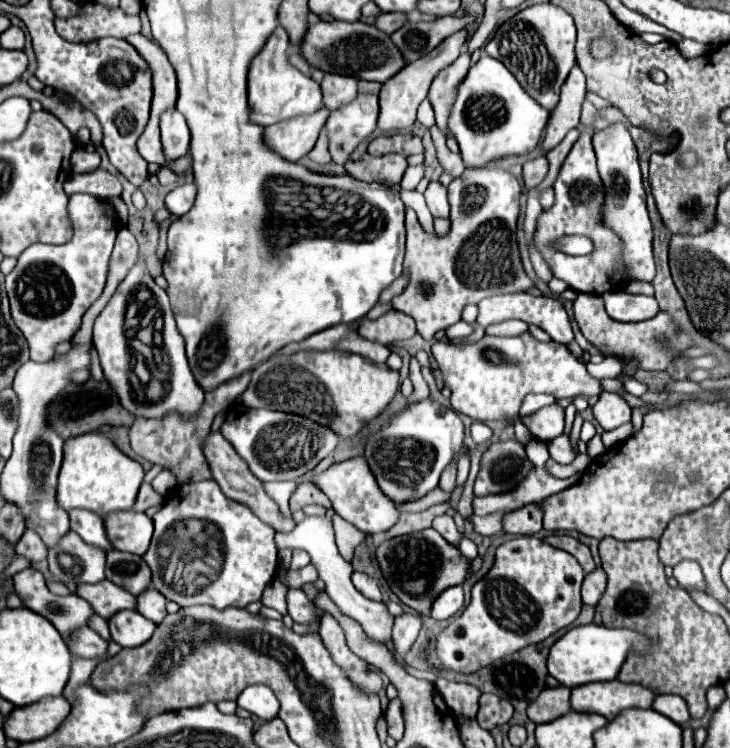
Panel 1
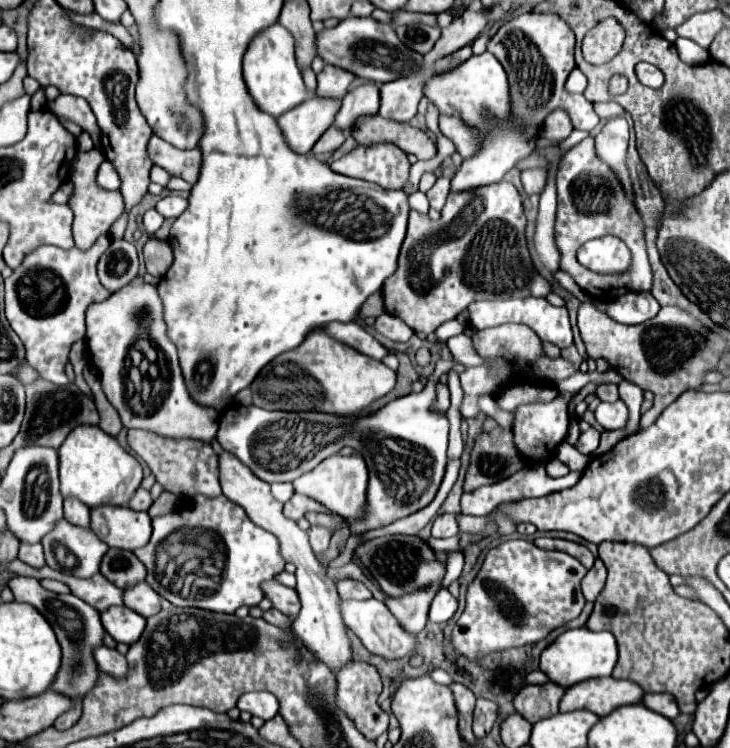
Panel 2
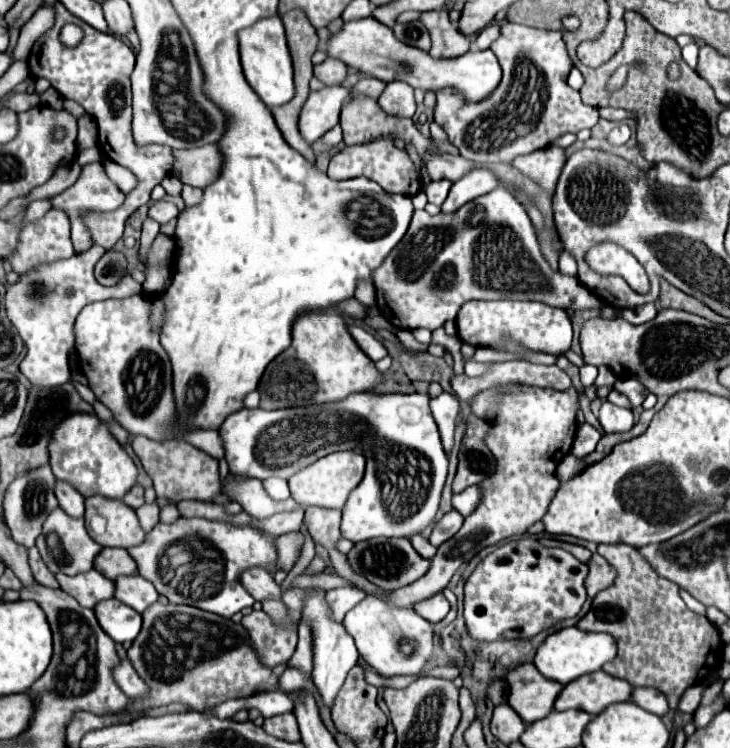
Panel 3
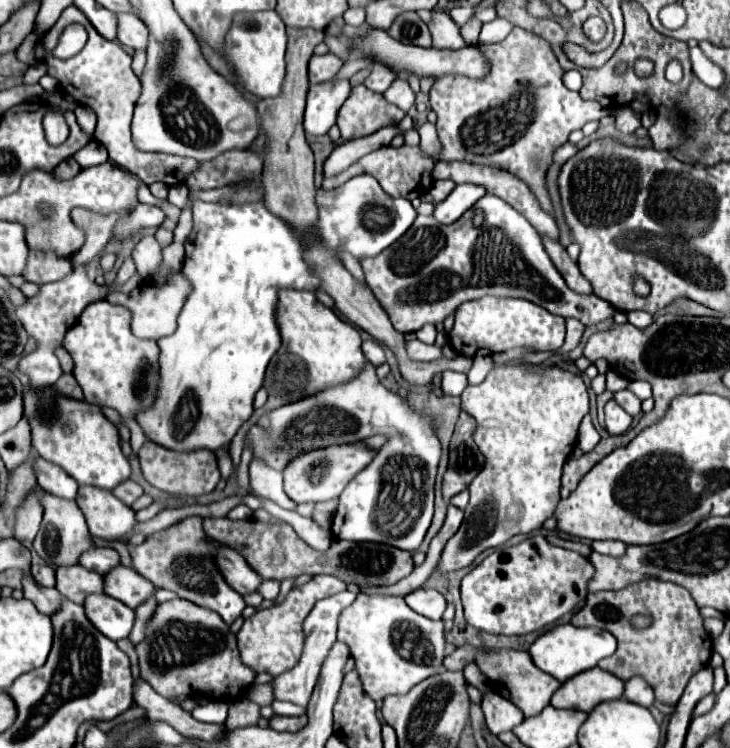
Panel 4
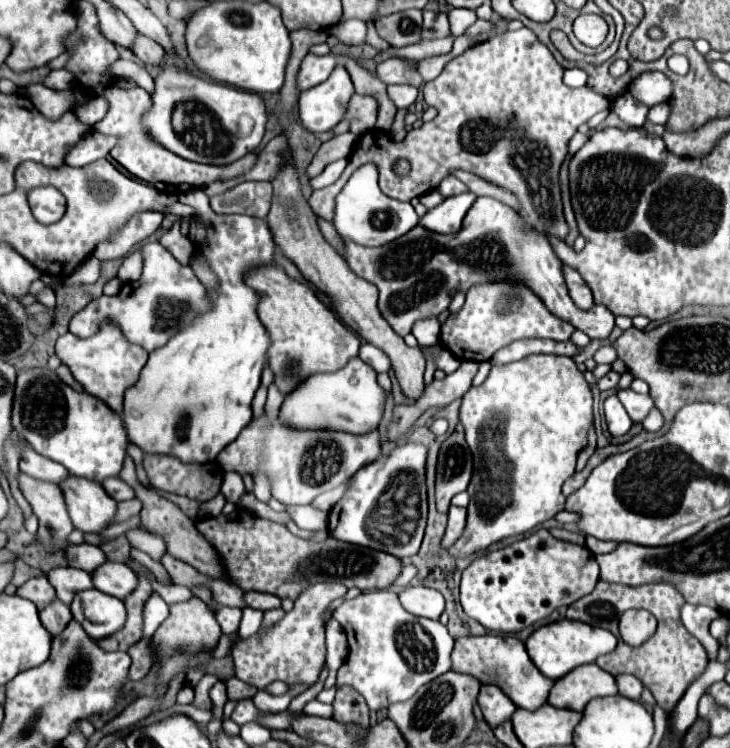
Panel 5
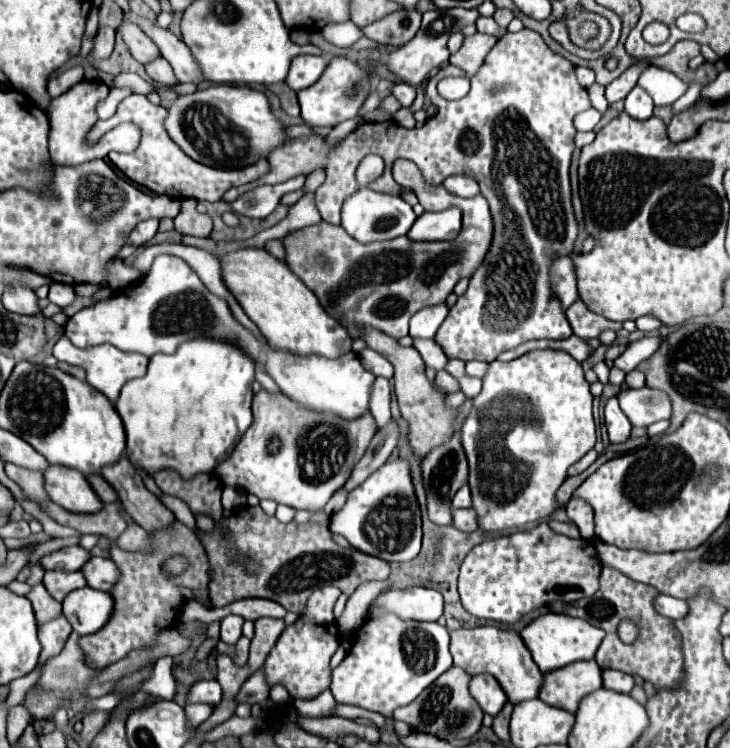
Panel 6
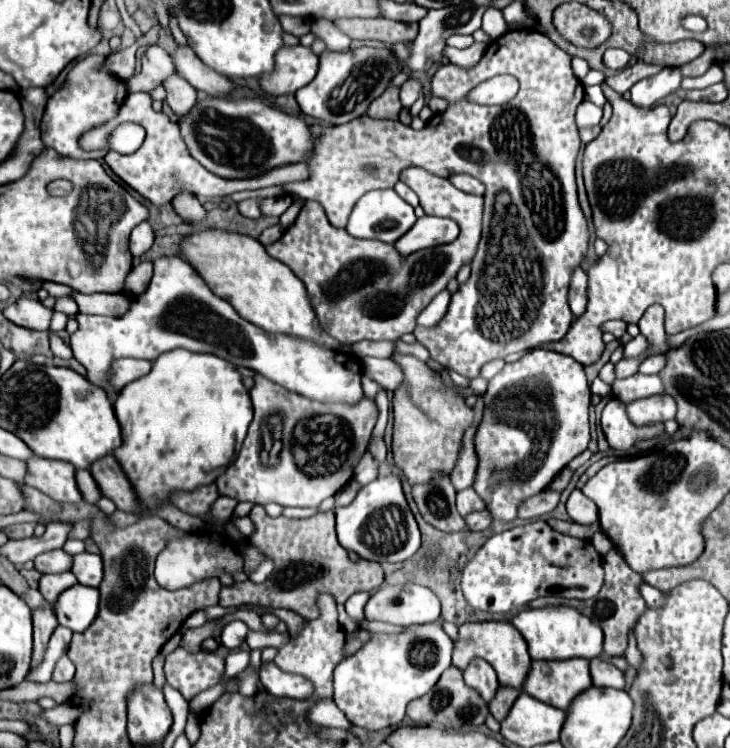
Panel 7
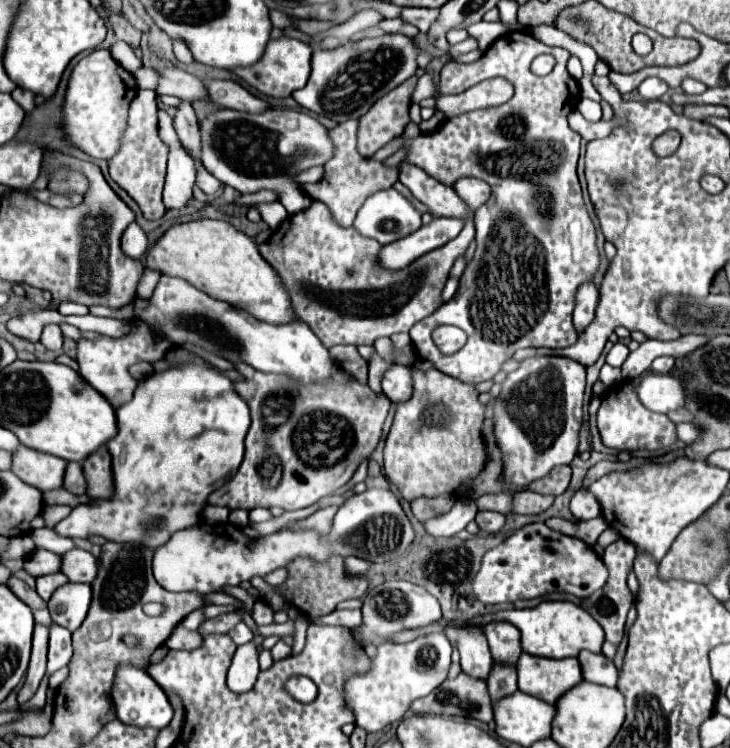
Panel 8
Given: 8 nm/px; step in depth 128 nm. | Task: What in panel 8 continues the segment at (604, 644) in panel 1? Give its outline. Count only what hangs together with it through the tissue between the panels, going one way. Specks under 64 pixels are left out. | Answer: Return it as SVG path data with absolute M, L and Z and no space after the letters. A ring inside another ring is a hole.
M546 600L540 602L536 608L524 608L524 610L504 610L498 614L486 614L480 618L470 620L472 624L488 624L494 620L506 620L514 624L522 634L522 650L532 656L544 656L544 658L570 658L578 656L580 650L600 652L604 642L604 630L600 624L580 606L572 602L560 602L560 600Z

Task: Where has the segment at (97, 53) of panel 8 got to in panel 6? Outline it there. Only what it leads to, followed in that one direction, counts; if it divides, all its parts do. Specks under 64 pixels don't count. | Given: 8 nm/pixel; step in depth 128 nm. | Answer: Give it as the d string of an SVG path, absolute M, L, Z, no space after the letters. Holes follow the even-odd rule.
M78 82L70 90L66 90L62 96L50 100L50 104L46 108L50 124L52 124L52 132L48 134L48 150L50 150L50 160L54 164L74 166L74 164L82 164L82 162L88 162L94 158L106 158L108 138L102 138L96 146L86 146L84 138L86 138L86 132L98 120L98 114L96 114L98 102L102 102L108 96L108 92L110 92L110 88L102 82Z

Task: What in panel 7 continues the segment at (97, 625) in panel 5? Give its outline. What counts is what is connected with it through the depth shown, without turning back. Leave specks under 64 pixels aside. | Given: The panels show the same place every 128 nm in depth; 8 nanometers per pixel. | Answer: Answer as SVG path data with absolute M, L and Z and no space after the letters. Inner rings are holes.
M74 584L68 592L60 594L60 600L52 606L60 626L70 628L72 632L84 632L98 614L100 592L98 588Z

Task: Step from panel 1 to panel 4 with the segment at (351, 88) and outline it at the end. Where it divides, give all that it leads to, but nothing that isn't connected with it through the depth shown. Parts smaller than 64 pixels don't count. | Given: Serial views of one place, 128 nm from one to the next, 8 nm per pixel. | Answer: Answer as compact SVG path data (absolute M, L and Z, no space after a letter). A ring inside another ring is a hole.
M324 54L324 56L312 56L310 64L308 64L308 78L310 78L310 84L320 84L320 82L326 82L326 80L332 80L338 70L342 68L342 60L334 54Z

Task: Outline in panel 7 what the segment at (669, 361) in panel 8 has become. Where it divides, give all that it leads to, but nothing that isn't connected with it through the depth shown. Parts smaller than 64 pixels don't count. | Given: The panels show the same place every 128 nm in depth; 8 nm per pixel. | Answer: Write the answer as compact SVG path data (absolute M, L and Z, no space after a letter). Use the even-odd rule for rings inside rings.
M652 356L642 362L640 372L642 374L658 374L664 368L664 364L666 364L666 356Z

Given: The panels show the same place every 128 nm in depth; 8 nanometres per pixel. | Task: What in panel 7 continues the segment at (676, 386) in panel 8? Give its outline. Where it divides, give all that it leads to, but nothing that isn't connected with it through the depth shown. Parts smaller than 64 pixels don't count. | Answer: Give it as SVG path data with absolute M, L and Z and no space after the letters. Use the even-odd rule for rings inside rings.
M636 374L636 376L624 378L624 380L616 380L612 384L612 392L614 392L614 396L622 398L624 402L632 402L632 400L648 398L648 396L666 394L666 388L658 374L654 374L654 376Z

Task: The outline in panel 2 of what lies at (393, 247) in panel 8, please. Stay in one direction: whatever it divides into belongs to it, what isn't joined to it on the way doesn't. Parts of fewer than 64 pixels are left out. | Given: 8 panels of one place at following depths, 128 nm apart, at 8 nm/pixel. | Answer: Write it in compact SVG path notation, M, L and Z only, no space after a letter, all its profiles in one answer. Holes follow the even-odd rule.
M490 52L468 58L460 68L454 68L454 72L444 72L444 76L432 74L426 80L424 96L430 102L434 102L442 114L458 116L468 126L474 126L480 132L486 132L480 154L476 154L470 160L464 160L458 172L454 174L452 178L454 192L466 192L478 186L500 182L502 176L516 166L518 160L526 158L534 150L536 136L522 132L518 128L520 124L510 118L508 78L502 64Z

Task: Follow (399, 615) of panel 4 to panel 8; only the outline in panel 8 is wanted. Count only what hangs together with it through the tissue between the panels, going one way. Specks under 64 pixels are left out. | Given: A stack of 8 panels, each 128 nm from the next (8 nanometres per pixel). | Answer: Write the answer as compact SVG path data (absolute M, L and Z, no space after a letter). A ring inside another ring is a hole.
M426 634L406 644L382 644L366 674L352 676L346 682L346 704L356 714L356 726L366 732L384 730L388 724L404 718L410 704L438 688L450 668L452 646L444 634Z

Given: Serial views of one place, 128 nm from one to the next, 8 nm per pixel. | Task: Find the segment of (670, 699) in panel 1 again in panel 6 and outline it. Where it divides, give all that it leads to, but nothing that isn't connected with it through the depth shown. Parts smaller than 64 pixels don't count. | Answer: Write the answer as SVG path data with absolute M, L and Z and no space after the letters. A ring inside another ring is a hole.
M602 670L602 680L604 680L604 688L622 694L628 694L634 686L634 678L620 670Z

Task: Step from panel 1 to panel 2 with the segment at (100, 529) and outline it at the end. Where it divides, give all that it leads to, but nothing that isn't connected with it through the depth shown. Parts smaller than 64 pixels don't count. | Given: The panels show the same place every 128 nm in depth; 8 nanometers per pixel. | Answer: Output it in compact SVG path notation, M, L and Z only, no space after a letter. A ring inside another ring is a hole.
M72 496L64 498L64 518L70 524L90 528L90 508L86 504L80 504L80 500L72 500Z

